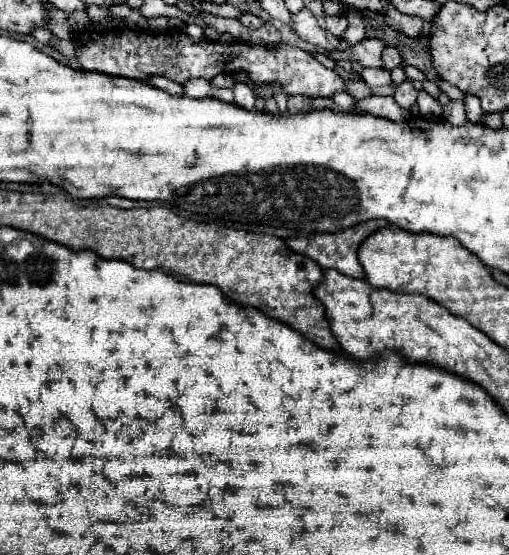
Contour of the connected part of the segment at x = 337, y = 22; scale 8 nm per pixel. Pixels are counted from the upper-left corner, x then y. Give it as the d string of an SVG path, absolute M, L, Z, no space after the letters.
M326 17L326 29L334 35L340 37L348 27L348 19L346 17Z

